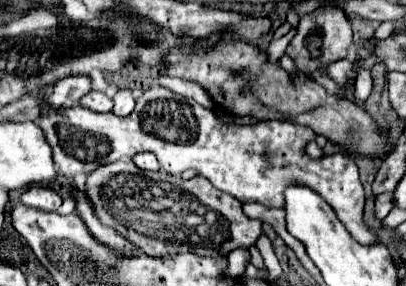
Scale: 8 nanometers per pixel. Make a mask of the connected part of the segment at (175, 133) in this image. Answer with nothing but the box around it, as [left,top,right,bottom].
[37,87,379,245]

